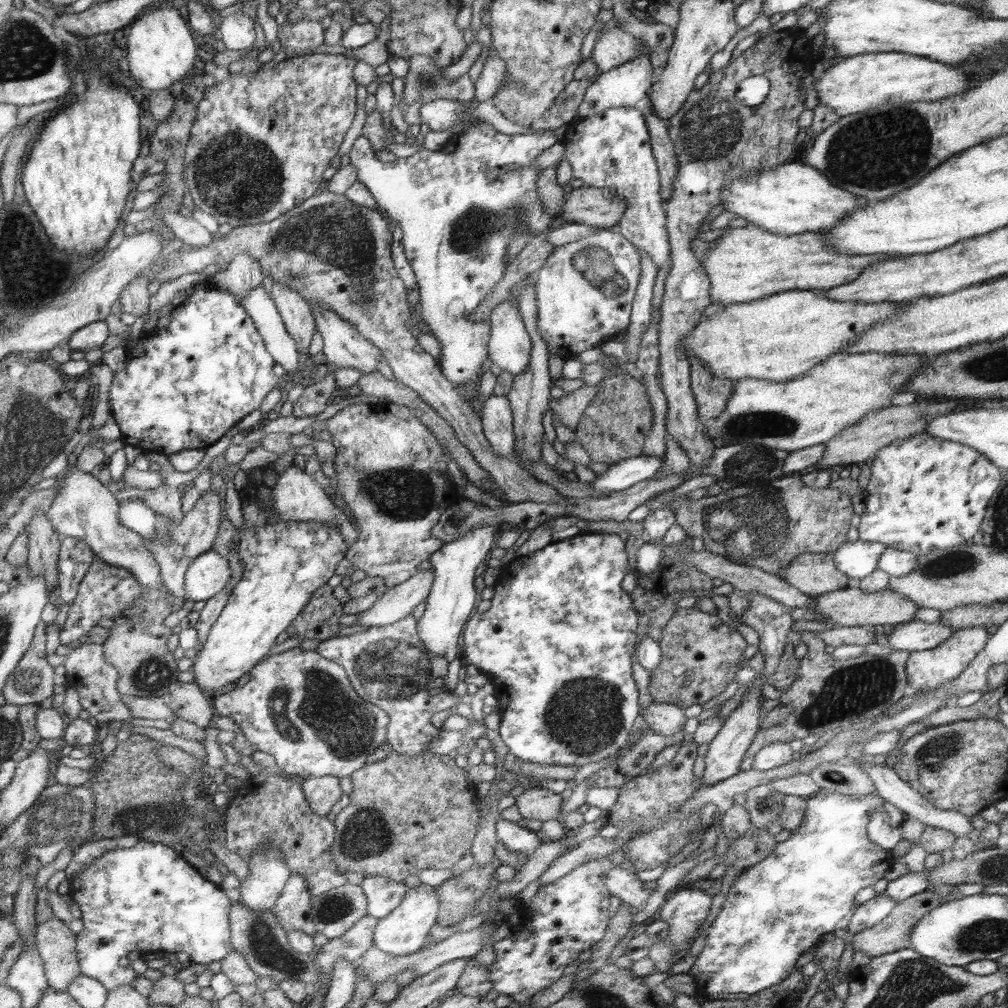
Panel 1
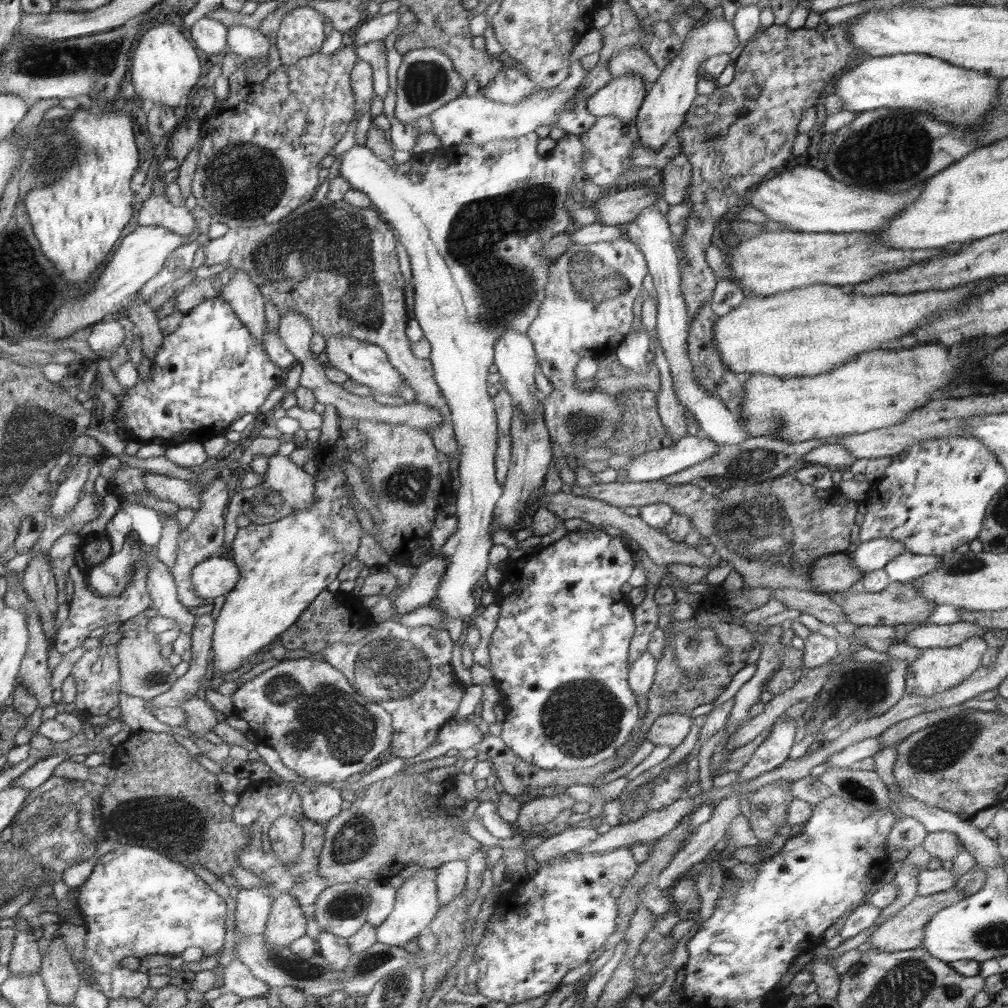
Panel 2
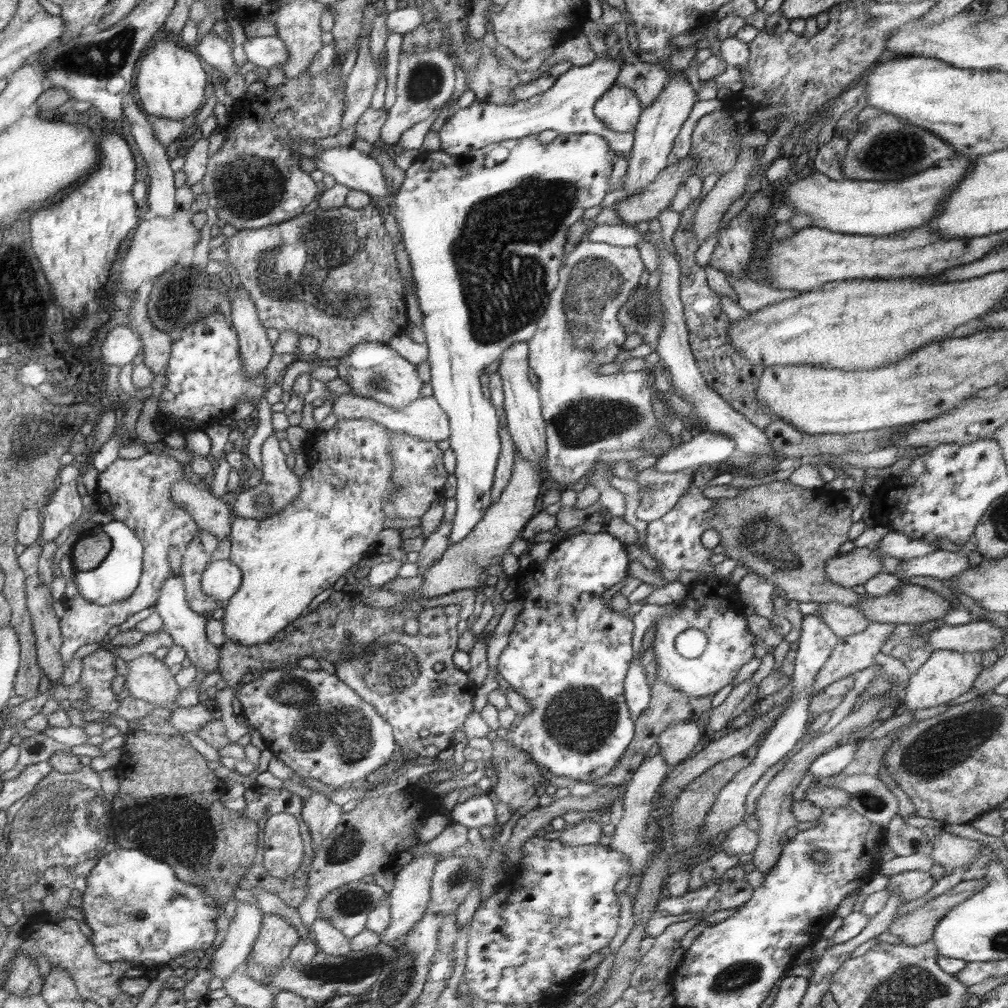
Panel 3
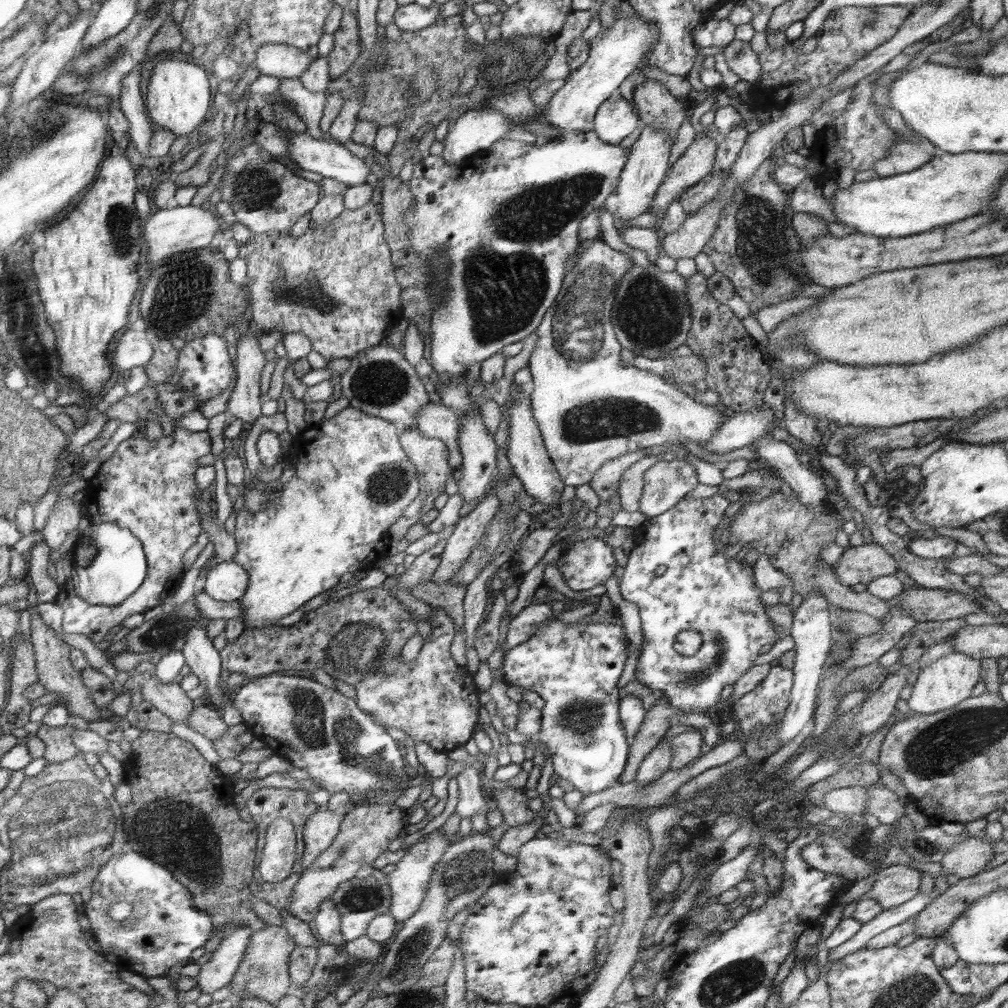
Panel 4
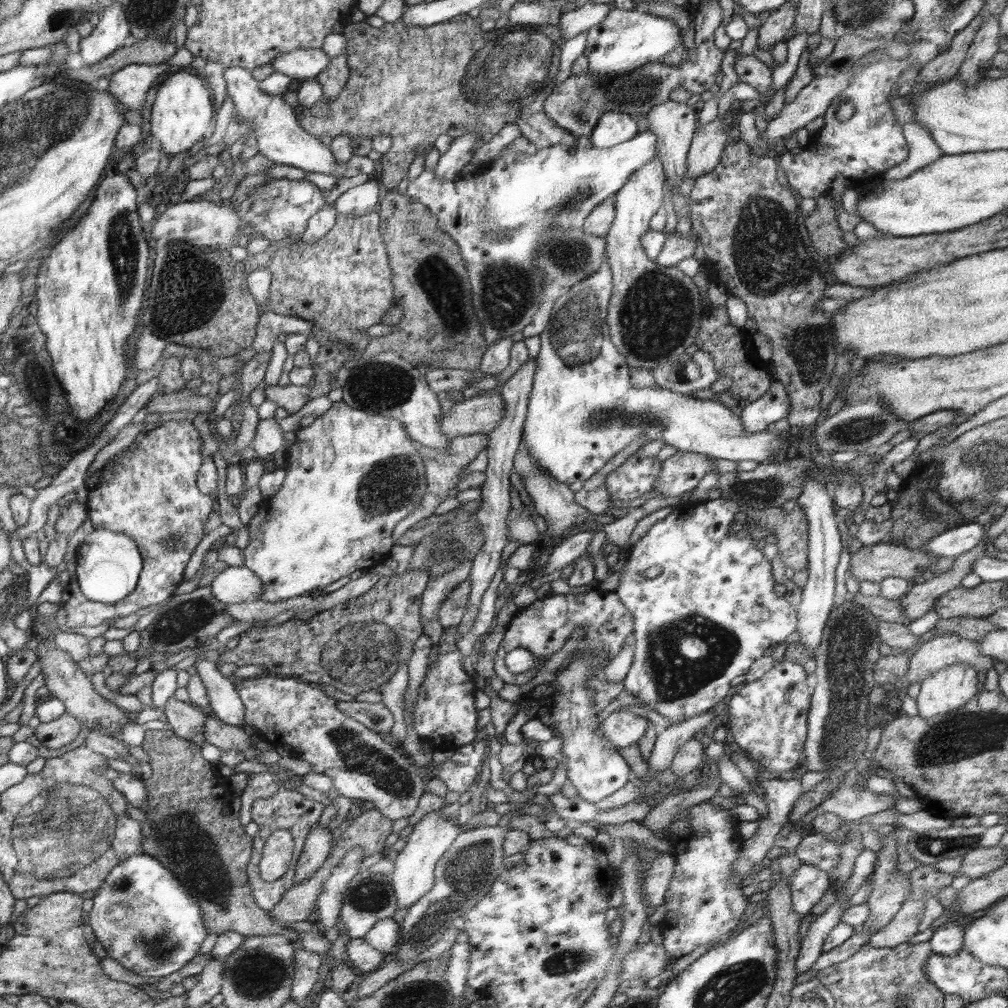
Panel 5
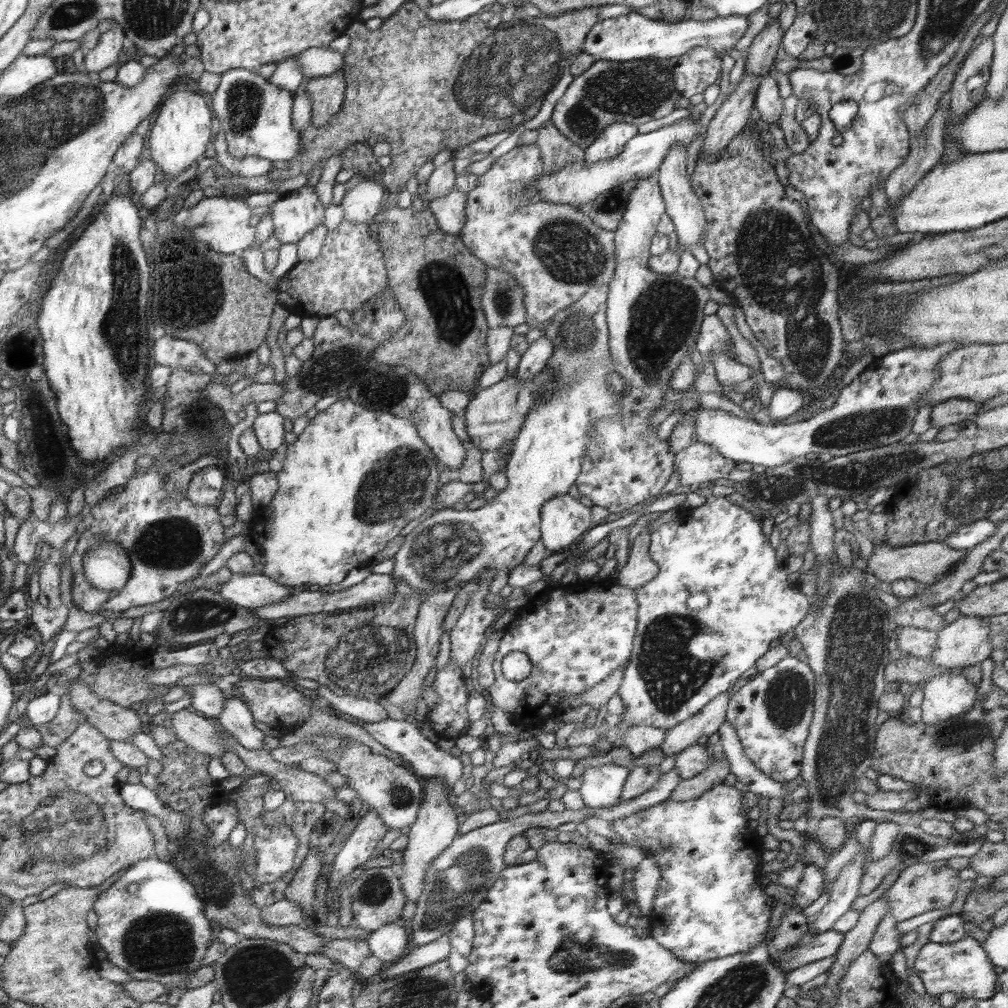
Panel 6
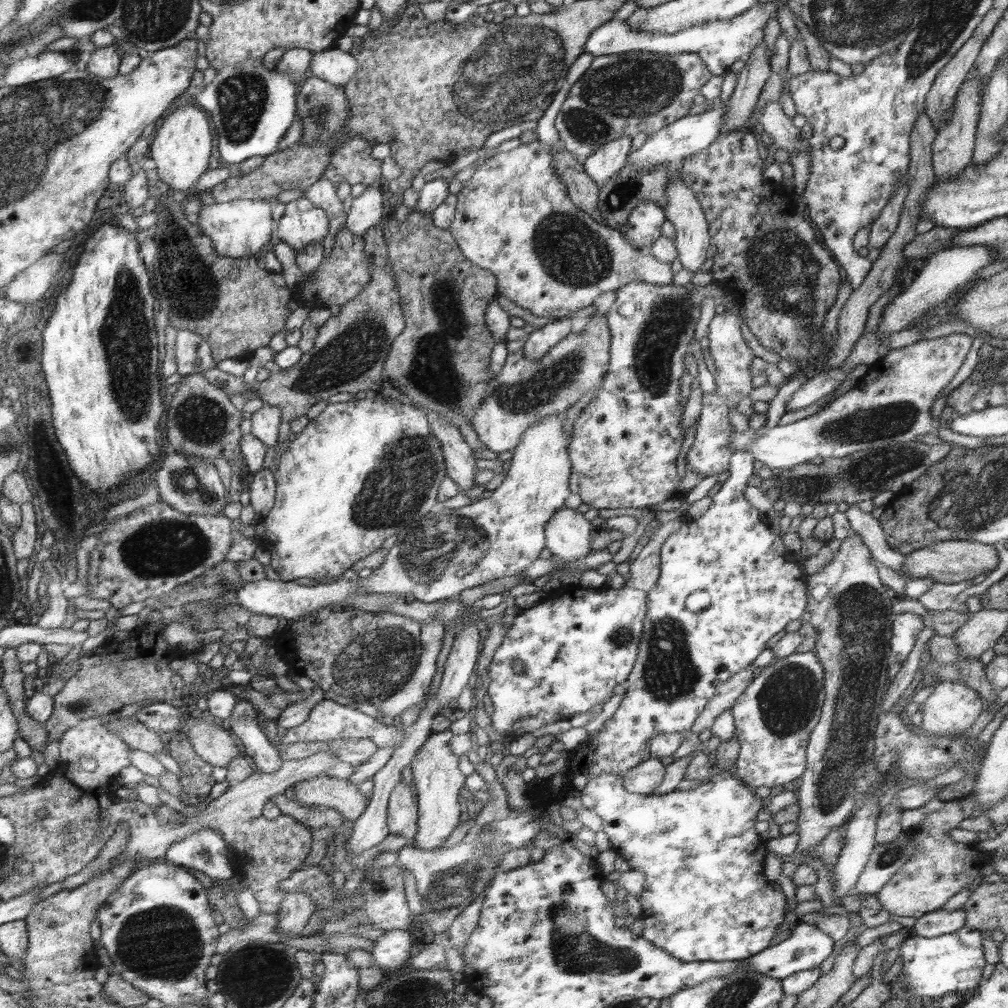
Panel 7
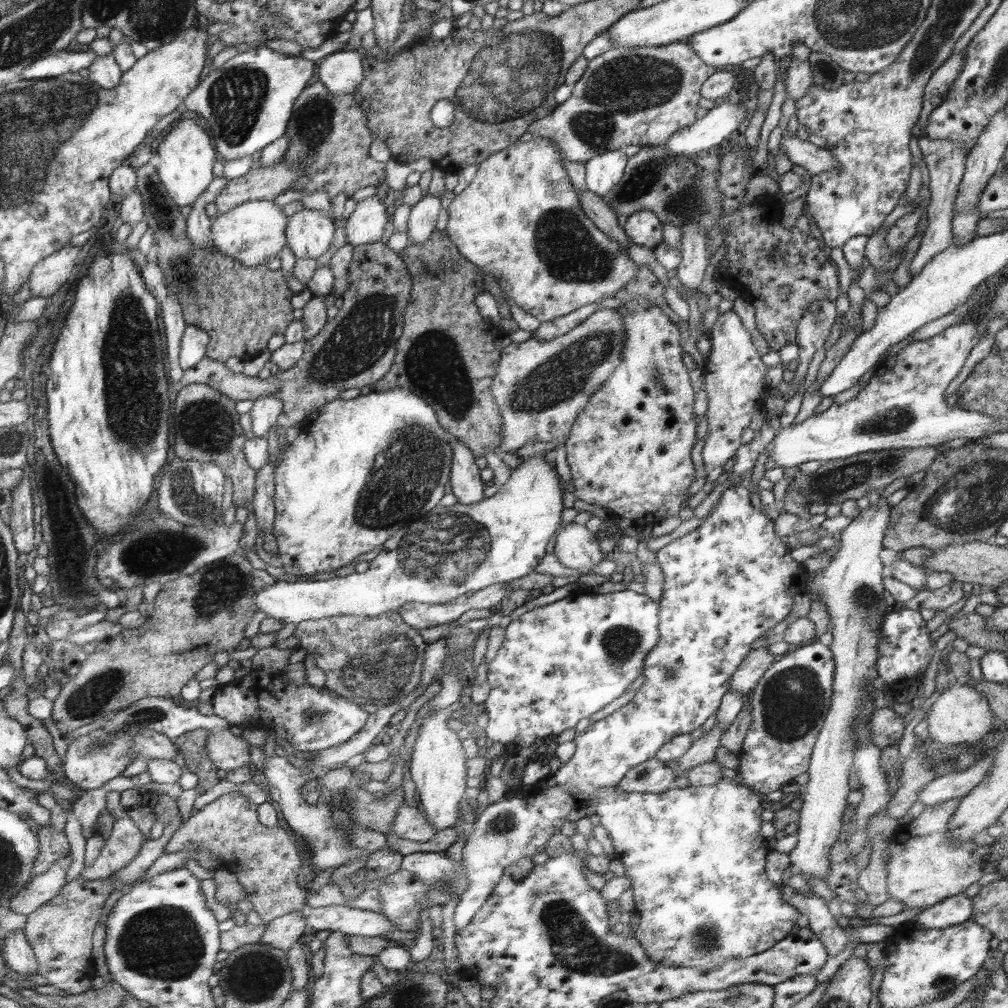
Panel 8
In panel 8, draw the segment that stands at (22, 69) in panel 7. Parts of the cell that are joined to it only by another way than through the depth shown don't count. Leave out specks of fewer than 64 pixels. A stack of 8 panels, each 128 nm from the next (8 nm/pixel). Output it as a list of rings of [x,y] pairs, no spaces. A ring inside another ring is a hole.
[[[62,49],[30,64],[23,70],[23,80],[56,78],[66,73],[78,73],[79,70],[89,68],[97,57],[92,49],[79,52]]]

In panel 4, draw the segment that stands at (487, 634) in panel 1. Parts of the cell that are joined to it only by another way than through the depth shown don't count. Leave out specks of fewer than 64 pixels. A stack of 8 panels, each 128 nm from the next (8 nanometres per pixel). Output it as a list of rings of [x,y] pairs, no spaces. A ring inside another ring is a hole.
[[[599,538],[573,542],[557,560],[556,565],[566,584],[577,591],[604,584],[616,570],[612,548]],[[555,615],[528,642],[504,653],[501,670],[504,671],[505,682],[535,692],[545,701],[541,710],[540,733],[535,739],[546,746],[546,754],[550,754],[554,772],[559,778],[571,782],[584,796],[601,793],[609,786],[616,785],[628,765],[630,741],[625,724],[618,716],[616,690],[616,680],[624,670],[624,662],[624,630],[619,624],[590,623],[590,616],[565,624],[556,619]]]

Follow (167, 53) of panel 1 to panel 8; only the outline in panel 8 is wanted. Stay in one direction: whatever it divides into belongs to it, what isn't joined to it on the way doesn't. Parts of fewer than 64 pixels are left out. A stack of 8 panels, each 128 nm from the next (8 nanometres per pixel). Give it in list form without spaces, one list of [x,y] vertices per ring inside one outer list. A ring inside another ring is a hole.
[[[185,115],[172,124],[162,133],[164,139],[158,146],[156,155],[160,156],[157,173],[166,193],[177,204],[178,209],[186,206],[192,207],[204,194],[214,180],[212,166],[216,162],[216,148],[210,136],[198,126],[194,120],[186,120]]]

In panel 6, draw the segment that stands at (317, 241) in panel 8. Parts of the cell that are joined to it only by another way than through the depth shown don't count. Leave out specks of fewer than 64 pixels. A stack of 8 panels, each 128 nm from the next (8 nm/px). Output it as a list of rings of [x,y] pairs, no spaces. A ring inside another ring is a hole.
[[[304,185],[280,196],[271,207],[273,236],[288,250],[324,224],[324,206],[315,187]]]

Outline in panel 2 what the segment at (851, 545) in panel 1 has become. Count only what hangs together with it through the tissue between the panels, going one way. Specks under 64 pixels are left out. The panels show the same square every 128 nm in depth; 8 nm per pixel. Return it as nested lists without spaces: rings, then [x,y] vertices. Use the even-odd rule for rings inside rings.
[[[877,538],[858,542],[856,551],[850,553],[849,556],[853,559],[853,565],[865,575],[884,569],[890,561],[906,552],[907,548],[903,542],[889,538]]]

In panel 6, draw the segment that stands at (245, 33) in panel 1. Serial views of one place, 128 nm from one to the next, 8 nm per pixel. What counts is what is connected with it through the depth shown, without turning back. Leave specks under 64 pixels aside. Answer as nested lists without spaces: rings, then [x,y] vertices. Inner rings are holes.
[[[309,48],[296,55],[306,80],[316,77],[329,77],[336,72],[342,72],[345,66],[345,55],[328,48]]]

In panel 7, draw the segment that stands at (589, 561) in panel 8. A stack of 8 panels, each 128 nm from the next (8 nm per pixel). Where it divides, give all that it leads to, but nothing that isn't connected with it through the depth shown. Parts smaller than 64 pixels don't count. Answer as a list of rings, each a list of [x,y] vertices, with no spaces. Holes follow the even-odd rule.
[[[564,507],[558,510],[545,527],[547,548],[562,560],[576,562],[594,552],[592,541],[596,530],[590,520],[576,509]]]

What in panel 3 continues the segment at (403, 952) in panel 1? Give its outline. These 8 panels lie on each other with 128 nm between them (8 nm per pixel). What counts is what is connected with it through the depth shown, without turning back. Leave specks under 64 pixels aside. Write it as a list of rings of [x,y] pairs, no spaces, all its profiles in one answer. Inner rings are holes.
[[[434,855],[414,856],[409,864],[405,864],[395,873],[394,888],[387,895],[391,912],[391,925],[381,934],[381,942],[396,944],[398,938],[404,937],[410,929],[424,917],[432,898],[432,878],[436,872],[438,858]]]

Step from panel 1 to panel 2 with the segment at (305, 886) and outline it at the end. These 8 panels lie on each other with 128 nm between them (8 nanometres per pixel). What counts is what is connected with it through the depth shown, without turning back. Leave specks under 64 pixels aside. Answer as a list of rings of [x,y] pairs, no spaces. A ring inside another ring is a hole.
[[[279,893],[263,934],[266,942],[272,946],[289,946],[304,937],[308,928],[306,911],[295,896]]]

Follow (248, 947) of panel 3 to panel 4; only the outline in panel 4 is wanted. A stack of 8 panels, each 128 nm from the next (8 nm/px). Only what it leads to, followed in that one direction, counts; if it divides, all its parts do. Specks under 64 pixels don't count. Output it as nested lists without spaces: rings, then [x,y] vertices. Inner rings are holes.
[[[247,926],[235,927],[234,933],[223,939],[218,948],[213,950],[212,958],[207,960],[198,976],[195,976],[202,993],[211,995],[231,984],[253,933]]]

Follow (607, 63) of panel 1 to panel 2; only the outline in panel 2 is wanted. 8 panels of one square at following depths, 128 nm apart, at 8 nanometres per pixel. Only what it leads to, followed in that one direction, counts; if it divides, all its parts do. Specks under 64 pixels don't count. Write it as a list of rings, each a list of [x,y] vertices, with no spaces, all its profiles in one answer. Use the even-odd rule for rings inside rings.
[[[631,46],[616,56],[611,56],[608,61],[609,71],[613,78],[625,74],[640,74],[645,79],[645,86],[649,92],[650,85],[654,85],[661,76],[662,68],[654,62],[653,57],[644,46]]]

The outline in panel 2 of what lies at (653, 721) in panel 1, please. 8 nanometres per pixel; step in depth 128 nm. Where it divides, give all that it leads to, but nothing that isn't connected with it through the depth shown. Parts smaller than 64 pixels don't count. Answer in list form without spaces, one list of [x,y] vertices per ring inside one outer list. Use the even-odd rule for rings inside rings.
[[[662,715],[652,723],[646,739],[655,746],[668,745],[676,749],[690,734],[691,724],[692,719],[688,715]]]

